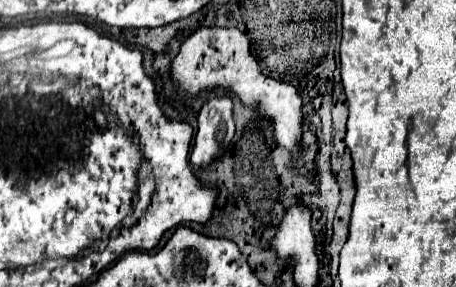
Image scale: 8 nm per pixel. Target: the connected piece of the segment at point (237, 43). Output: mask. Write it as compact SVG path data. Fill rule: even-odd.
M202 27L192 33L172 61L172 81L180 87L186 97L196 97L198 91L228 87L232 89L244 105L258 105L258 113L274 123L274 139L282 147L290 149L292 157L298 157L298 145L302 135L302 97L298 89L288 83L280 83L272 77L264 77L258 61L250 53L250 41L240 29L222 29L222 27Z

